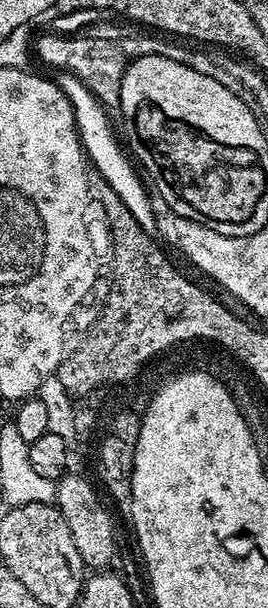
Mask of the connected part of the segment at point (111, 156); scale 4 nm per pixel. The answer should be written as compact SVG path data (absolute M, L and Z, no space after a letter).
M60 73L56 77L56 85L62 89L63 94L70 101L70 106L74 110L75 126L78 128L79 139L83 145L84 153L88 161L100 174L110 187L121 197L125 206L133 212L134 219L140 224L142 231L150 238L156 239L159 236L157 222L155 222L154 212L151 208L151 196L146 192L140 178L137 176L134 163L130 157L122 152L122 145L114 134L111 122L108 120L107 111L99 101L89 92L83 82L73 74Z

